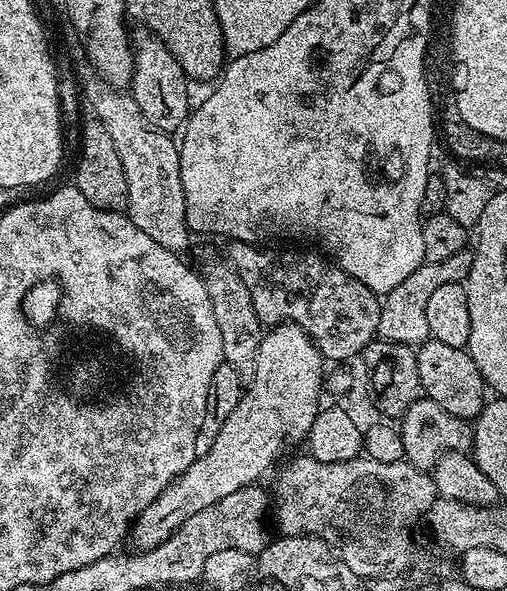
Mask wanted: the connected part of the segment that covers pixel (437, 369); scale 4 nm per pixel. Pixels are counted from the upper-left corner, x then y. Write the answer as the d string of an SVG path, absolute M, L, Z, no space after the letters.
M430 338L415 348L417 358L417 375L421 378L423 396L437 402L442 411L466 422L474 421L485 403L485 385L483 375L477 370L477 362L473 362L466 348L448 346L446 342L437 342Z

